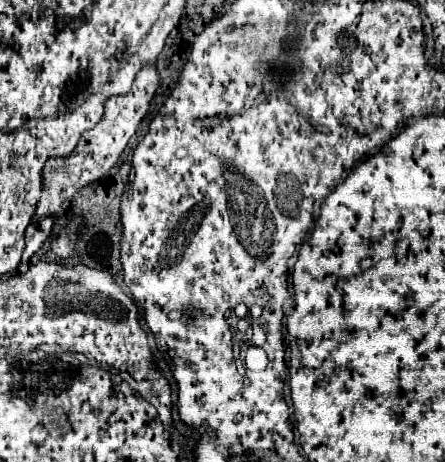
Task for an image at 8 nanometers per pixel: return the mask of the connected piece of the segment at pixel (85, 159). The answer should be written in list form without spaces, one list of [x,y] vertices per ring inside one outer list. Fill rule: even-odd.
[[[144,66],[138,72],[138,76],[132,84],[132,90],[128,94],[112,96],[106,102],[106,112],[104,112],[102,120],[82,136],[82,140],[78,142],[78,146],[74,148],[74,152],[70,156],[48,160],[48,164],[44,166],[44,190],[36,204],[36,212],[50,212],[50,214],[64,212],[64,202],[70,202],[80,192],[80,188],[100,180],[116,166],[120,154],[128,146],[128,140],[134,136],[140,120],[148,112],[148,106],[150,106],[150,100],[152,100],[156,88],[158,88],[156,68]]]

